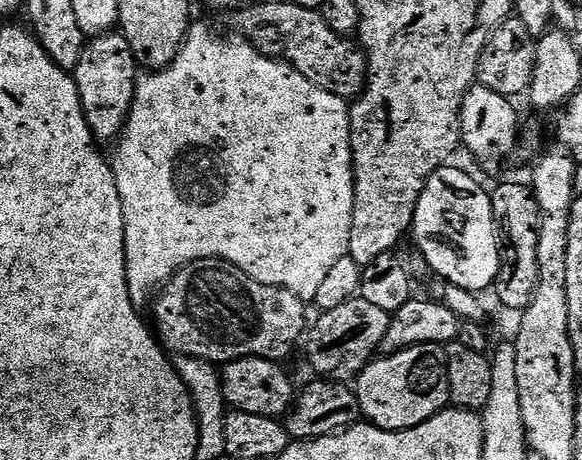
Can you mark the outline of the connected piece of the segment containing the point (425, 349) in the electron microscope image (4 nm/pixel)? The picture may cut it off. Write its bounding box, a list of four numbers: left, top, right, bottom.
[357,345,451,431]

